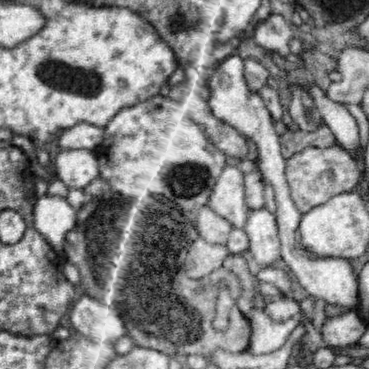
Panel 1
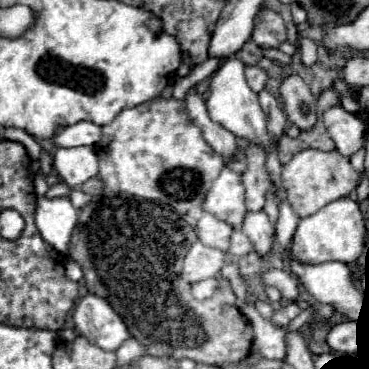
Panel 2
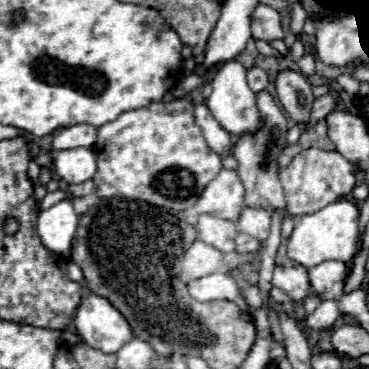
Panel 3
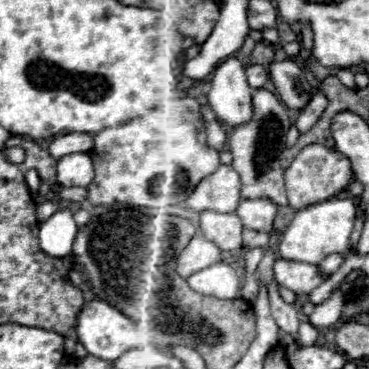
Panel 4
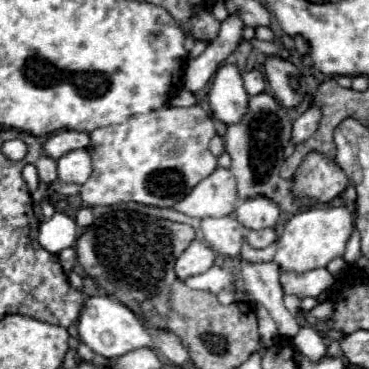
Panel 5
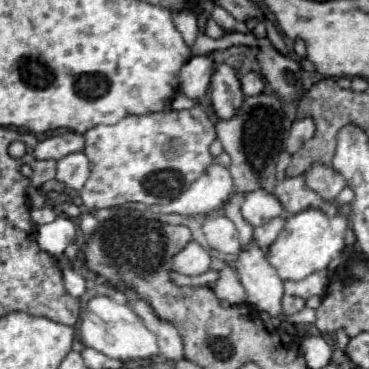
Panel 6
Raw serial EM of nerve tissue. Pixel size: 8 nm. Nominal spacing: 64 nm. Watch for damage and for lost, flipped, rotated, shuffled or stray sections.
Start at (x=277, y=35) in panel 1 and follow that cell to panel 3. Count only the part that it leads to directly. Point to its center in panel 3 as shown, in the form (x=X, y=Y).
(x=266, y=23)

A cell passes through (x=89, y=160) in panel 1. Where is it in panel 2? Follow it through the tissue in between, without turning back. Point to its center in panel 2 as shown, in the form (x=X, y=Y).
(x=77, y=166)

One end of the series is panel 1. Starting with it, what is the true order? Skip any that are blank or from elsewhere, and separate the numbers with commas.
1, 2, 3, 4, 5, 6

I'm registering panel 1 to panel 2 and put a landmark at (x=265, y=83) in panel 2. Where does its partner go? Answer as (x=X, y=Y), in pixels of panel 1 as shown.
(x=266, y=79)

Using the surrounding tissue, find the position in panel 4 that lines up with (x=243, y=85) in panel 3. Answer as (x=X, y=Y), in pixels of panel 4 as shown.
(x=243, y=81)

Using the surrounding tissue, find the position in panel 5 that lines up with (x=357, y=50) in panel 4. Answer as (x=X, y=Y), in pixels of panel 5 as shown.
(x=357, y=54)

